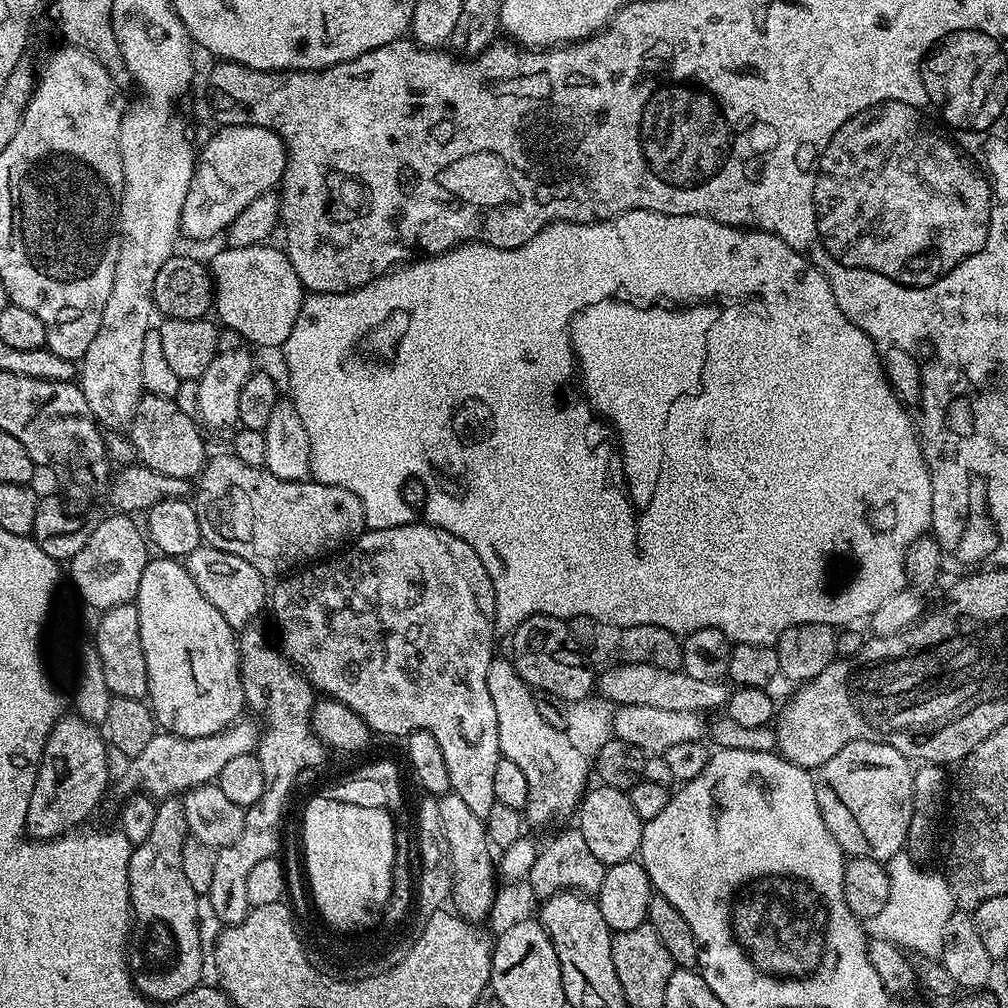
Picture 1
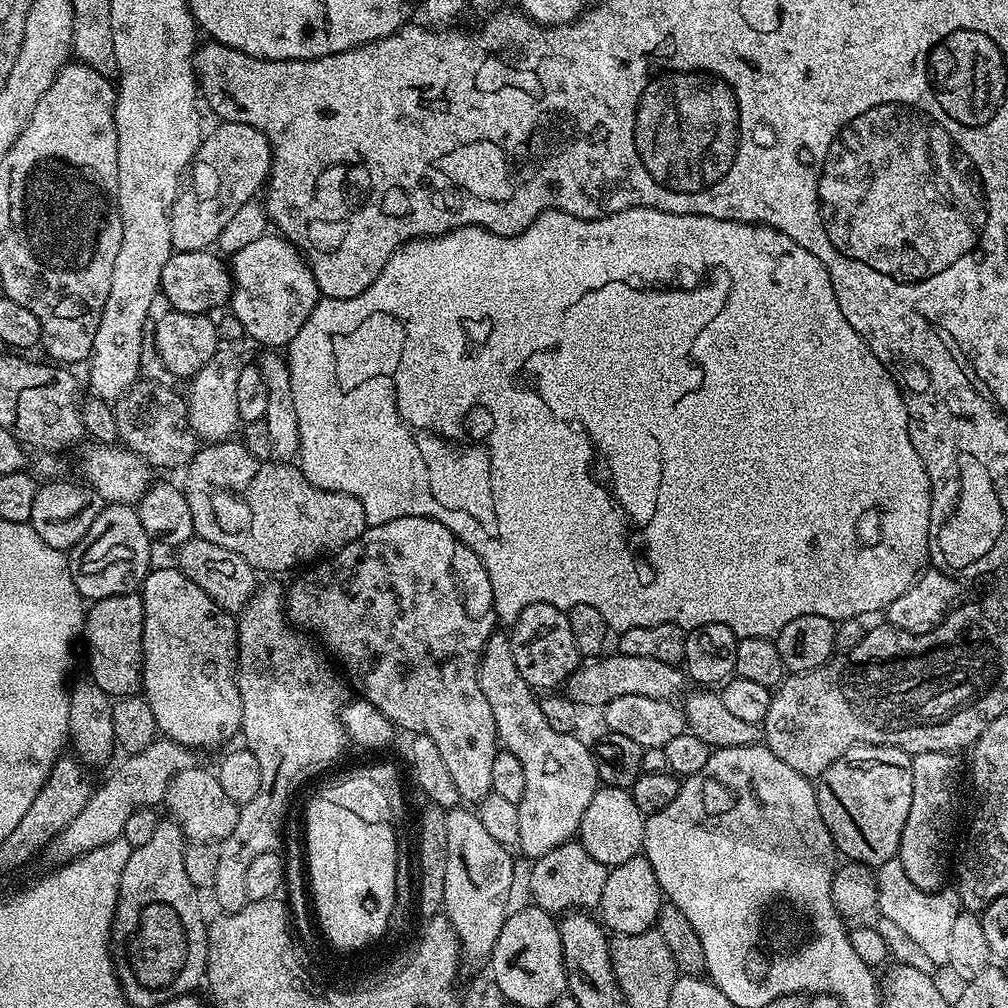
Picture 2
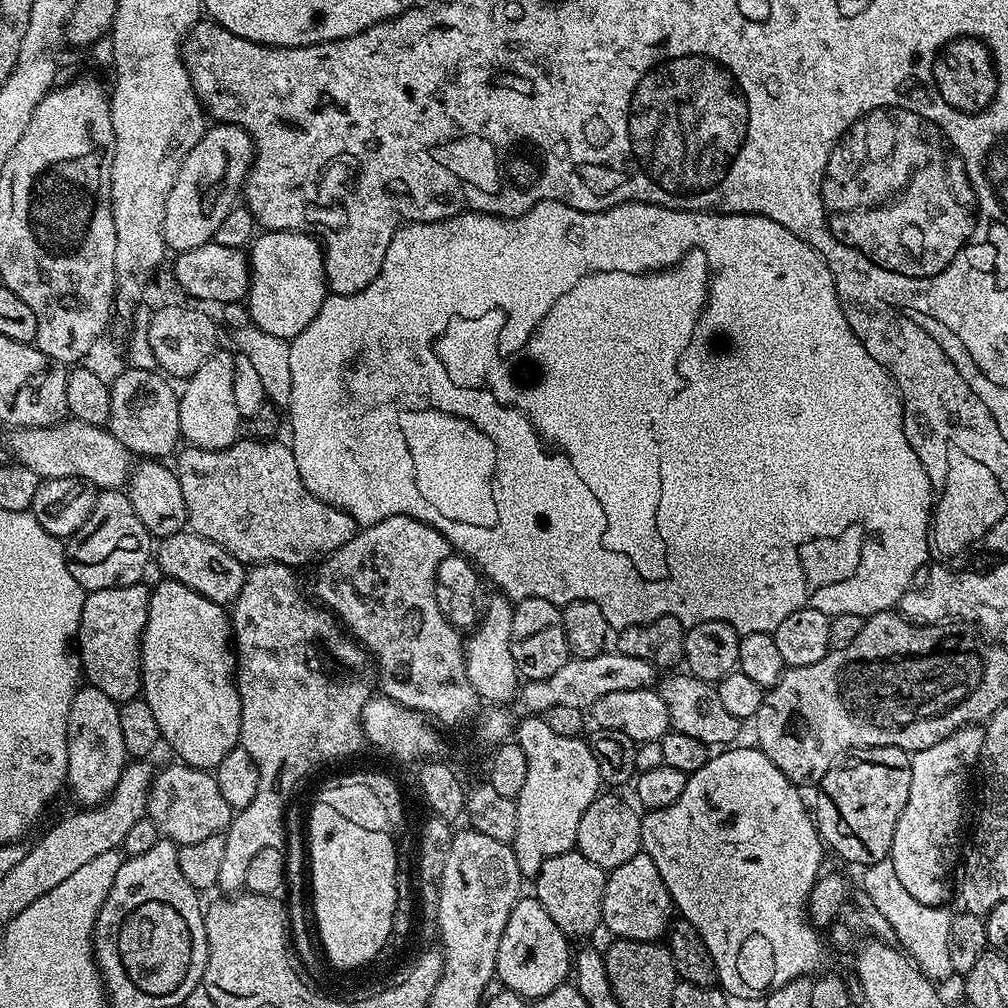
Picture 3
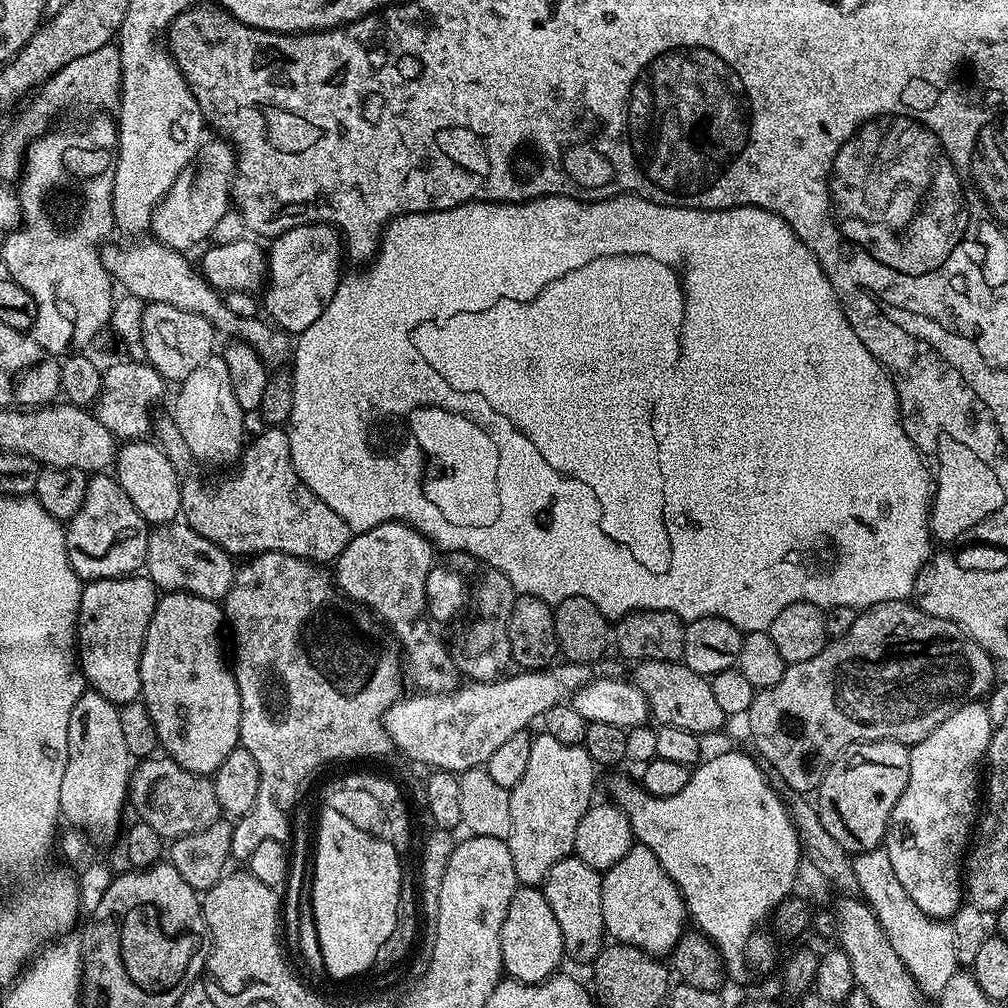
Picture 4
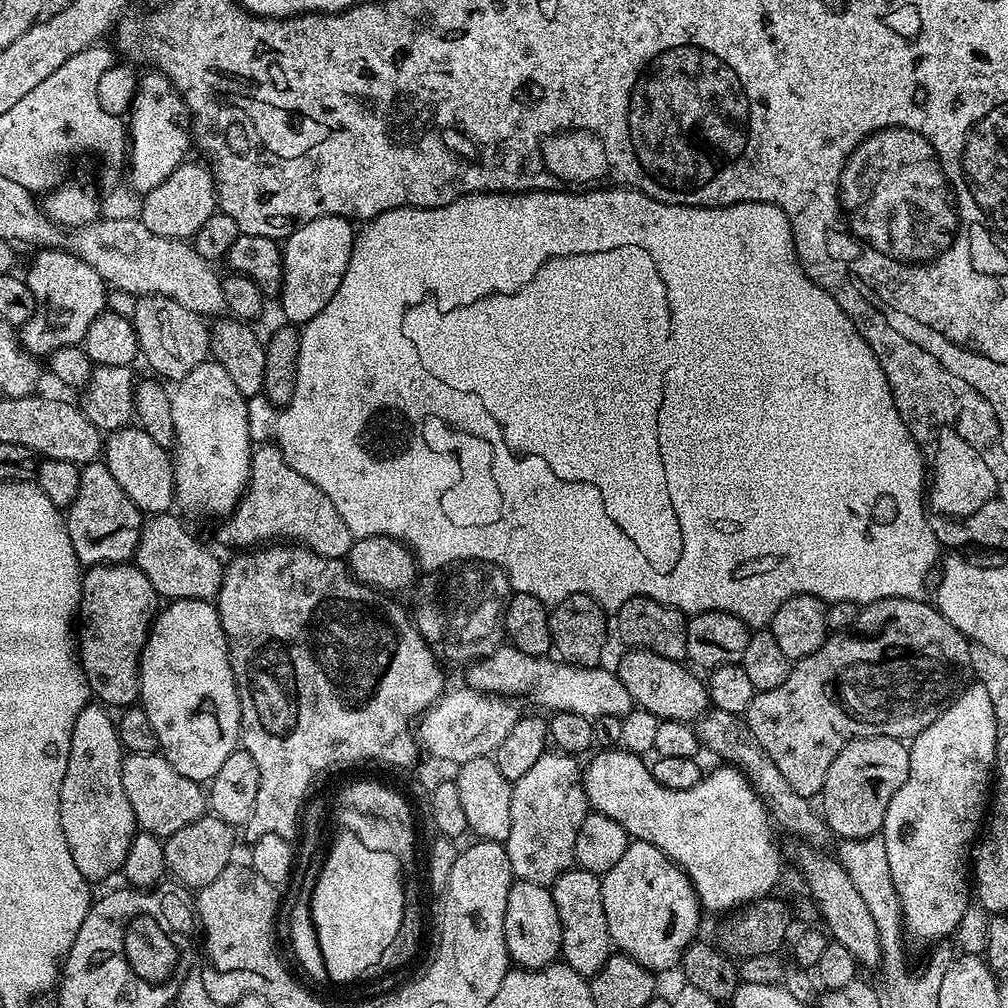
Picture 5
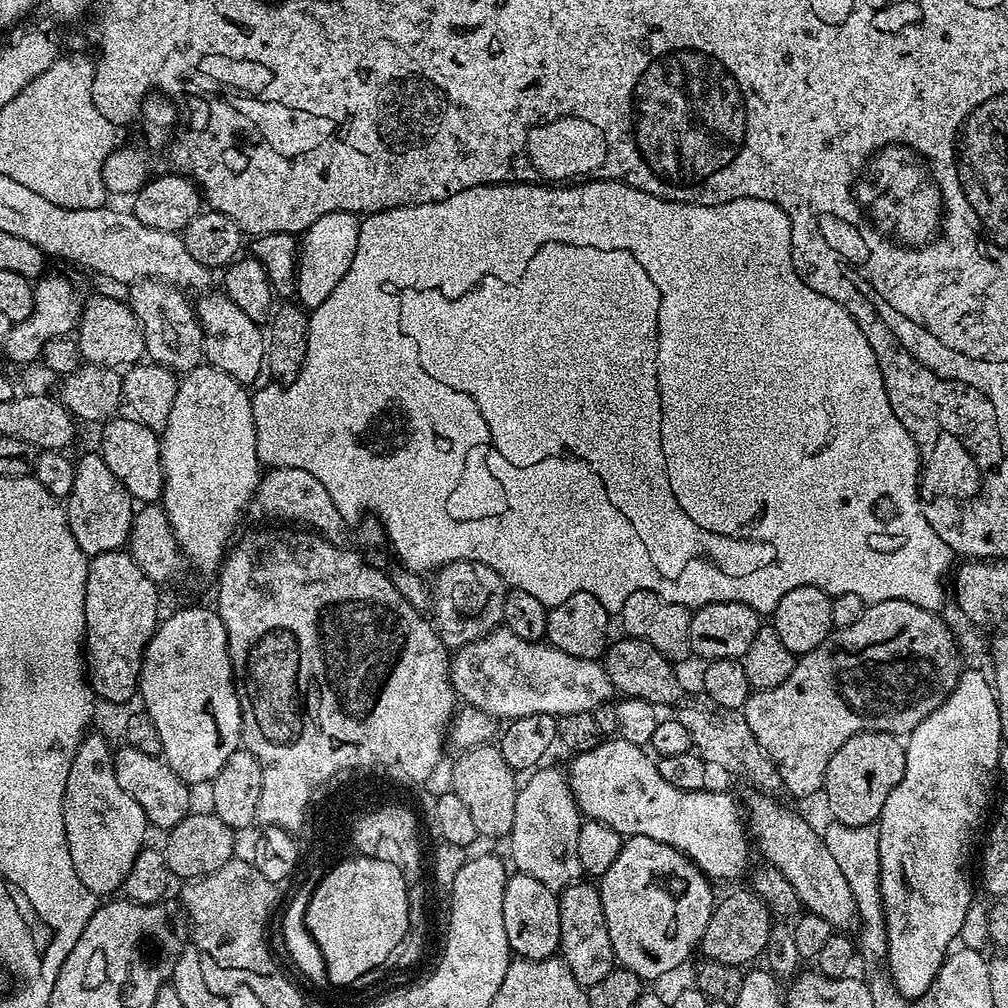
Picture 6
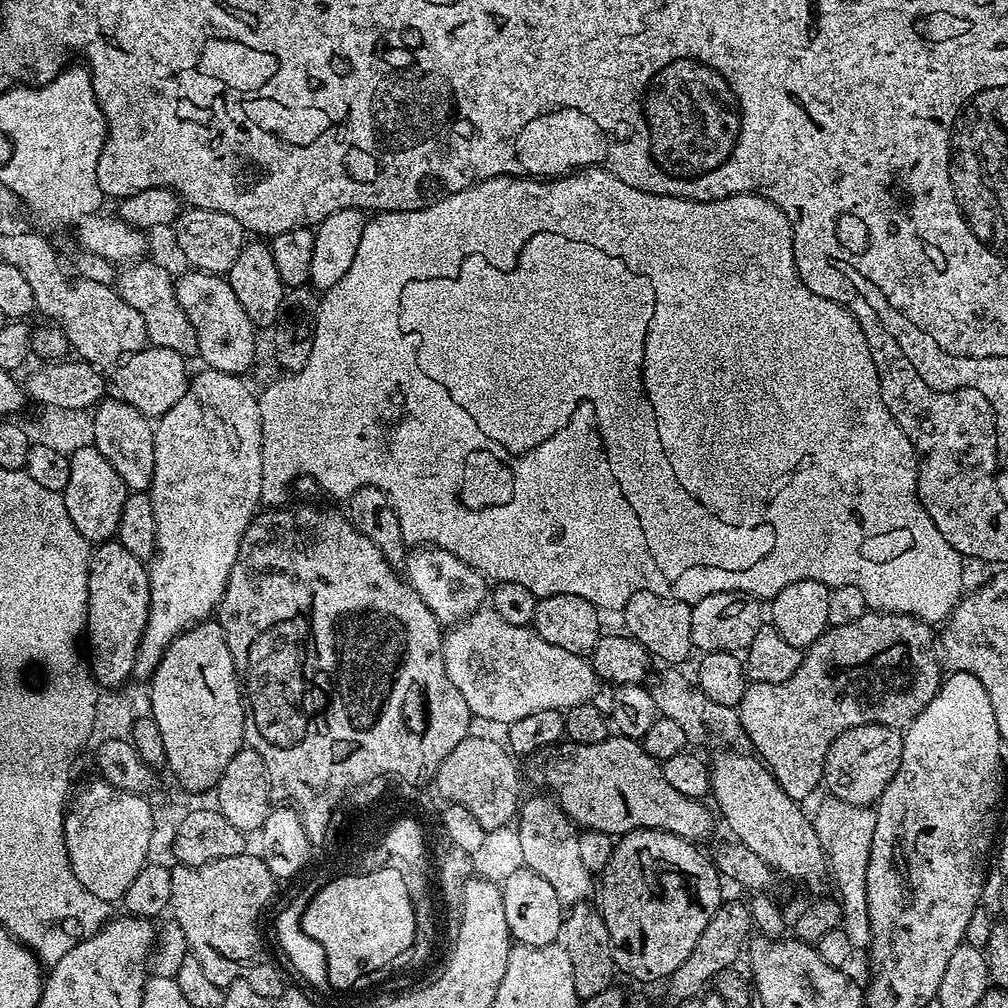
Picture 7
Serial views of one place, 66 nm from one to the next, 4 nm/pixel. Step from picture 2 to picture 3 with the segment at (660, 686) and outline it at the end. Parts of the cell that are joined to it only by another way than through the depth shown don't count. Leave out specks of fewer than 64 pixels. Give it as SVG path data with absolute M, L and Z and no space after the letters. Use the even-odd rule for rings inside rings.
M615 650L602 651L594 658L570 658L566 666L562 666L562 670L557 670L555 674L550 674L550 678L529 680L523 685L523 711L528 714L543 714L550 710L550 706L574 706L588 710L598 698L612 694L614 690L652 688L657 679L656 675L658 676L657 669L650 662L642 662L642 658L630 658L630 654L622 654Z

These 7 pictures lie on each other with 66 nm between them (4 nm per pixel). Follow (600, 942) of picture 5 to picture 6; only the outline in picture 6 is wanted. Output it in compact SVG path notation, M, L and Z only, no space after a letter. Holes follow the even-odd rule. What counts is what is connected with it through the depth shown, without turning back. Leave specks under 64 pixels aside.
M577 882L559 893L560 902L560 947L559 955L564 965L574 974L583 988L590 989L602 978L612 973L616 955L610 942L610 930L606 926L606 914L602 910L600 889L595 883Z

